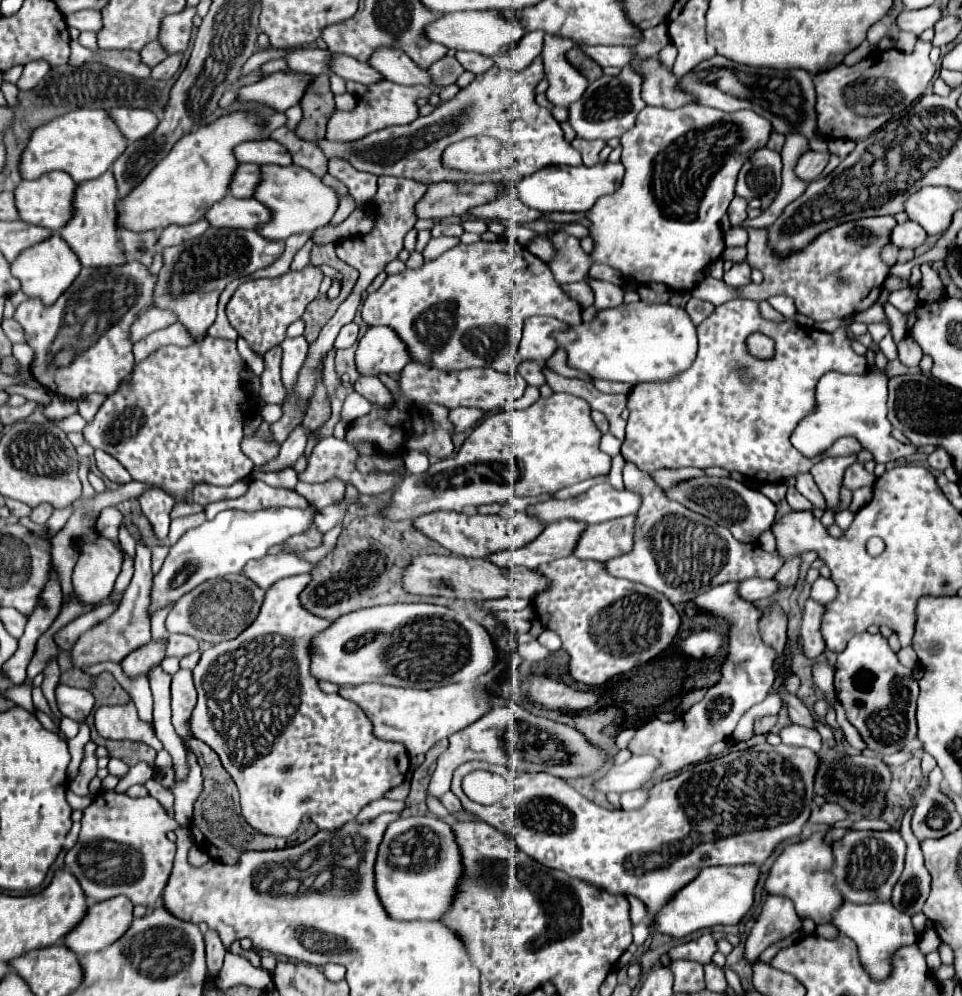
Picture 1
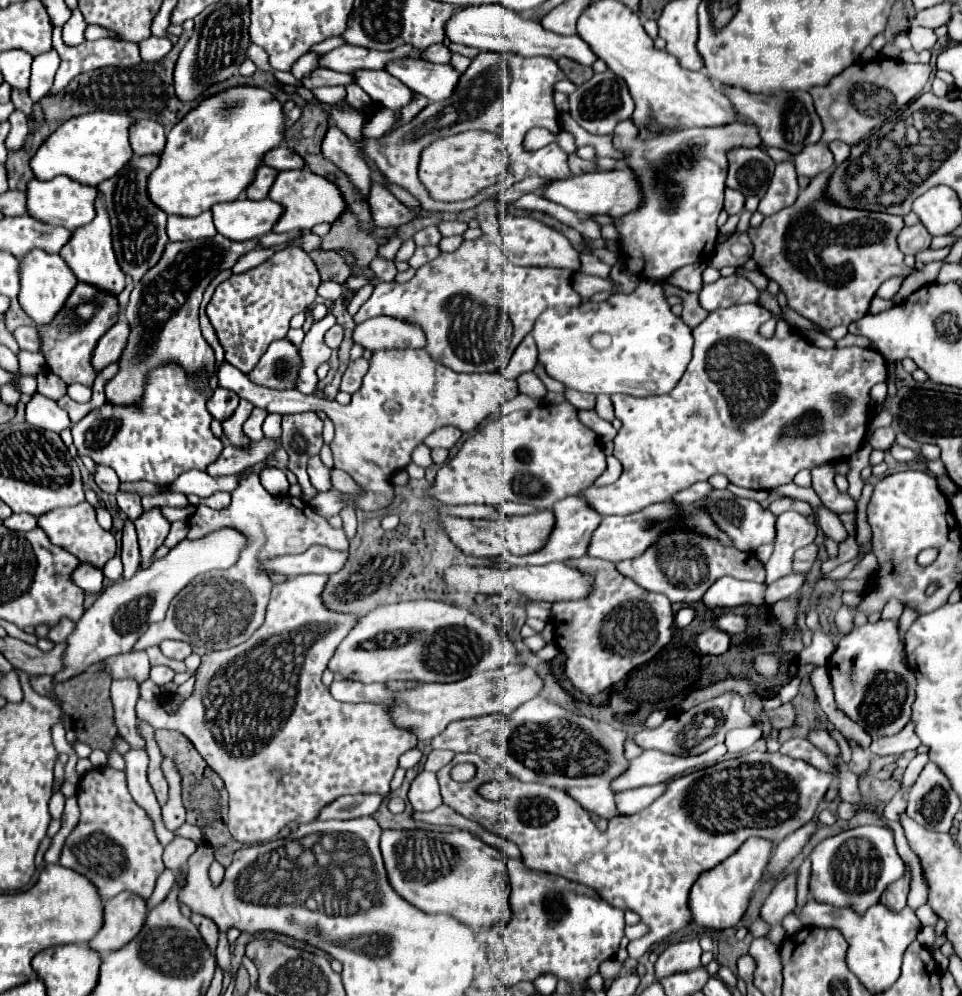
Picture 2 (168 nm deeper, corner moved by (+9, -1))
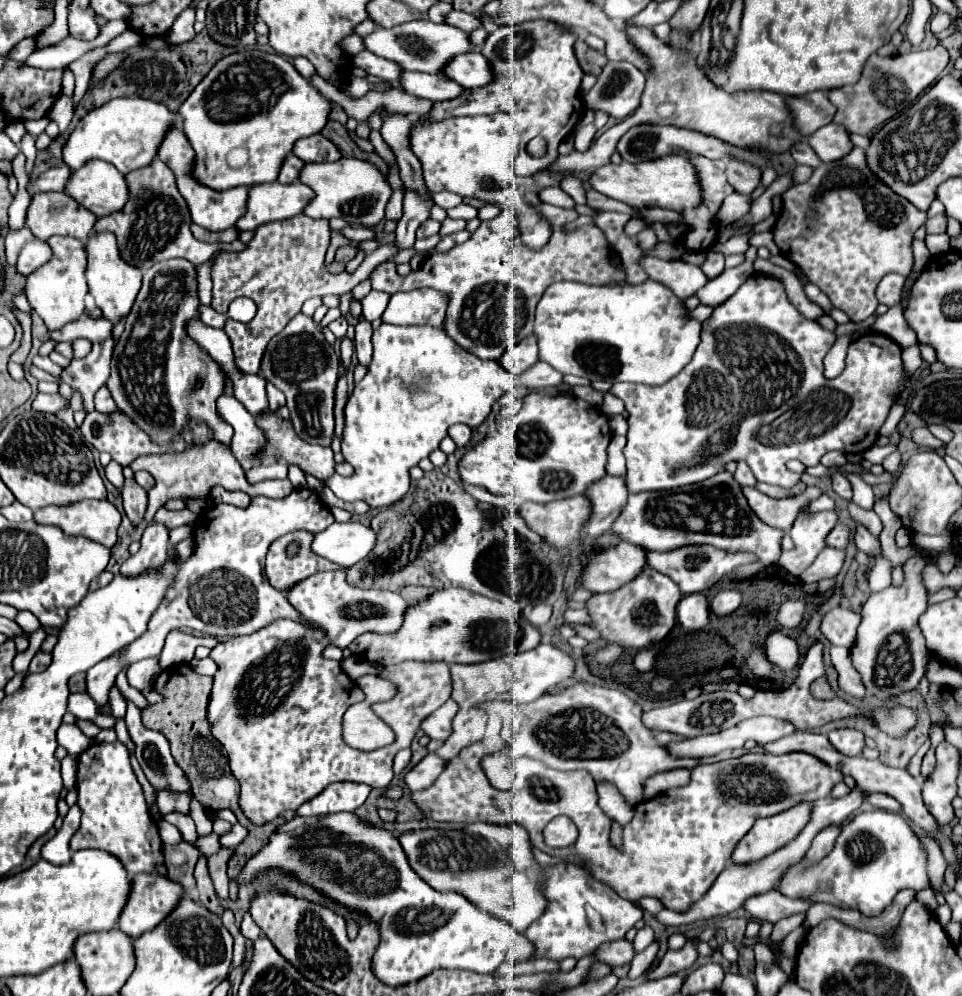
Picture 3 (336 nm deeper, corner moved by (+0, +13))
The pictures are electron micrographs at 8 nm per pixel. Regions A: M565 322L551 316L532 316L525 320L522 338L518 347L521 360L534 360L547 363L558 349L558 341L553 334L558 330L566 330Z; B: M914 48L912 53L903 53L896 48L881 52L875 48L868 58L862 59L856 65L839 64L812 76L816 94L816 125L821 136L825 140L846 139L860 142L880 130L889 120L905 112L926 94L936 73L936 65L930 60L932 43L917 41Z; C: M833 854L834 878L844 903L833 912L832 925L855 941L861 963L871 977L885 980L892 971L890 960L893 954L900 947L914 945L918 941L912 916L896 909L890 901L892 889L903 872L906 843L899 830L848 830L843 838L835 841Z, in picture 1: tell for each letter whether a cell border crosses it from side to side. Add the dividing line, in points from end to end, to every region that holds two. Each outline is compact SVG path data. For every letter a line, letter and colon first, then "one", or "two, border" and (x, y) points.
A: one
B: one
C: two, border (889, 900), (875, 900), (866, 903), (844, 901)

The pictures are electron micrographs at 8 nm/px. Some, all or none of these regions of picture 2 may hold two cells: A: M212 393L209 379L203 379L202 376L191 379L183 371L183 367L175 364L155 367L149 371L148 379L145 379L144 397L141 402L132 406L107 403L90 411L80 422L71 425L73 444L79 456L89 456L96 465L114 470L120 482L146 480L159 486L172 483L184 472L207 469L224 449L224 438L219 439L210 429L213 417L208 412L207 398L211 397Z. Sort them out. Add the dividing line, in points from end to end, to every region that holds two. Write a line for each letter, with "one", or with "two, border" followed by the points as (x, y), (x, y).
A: one

